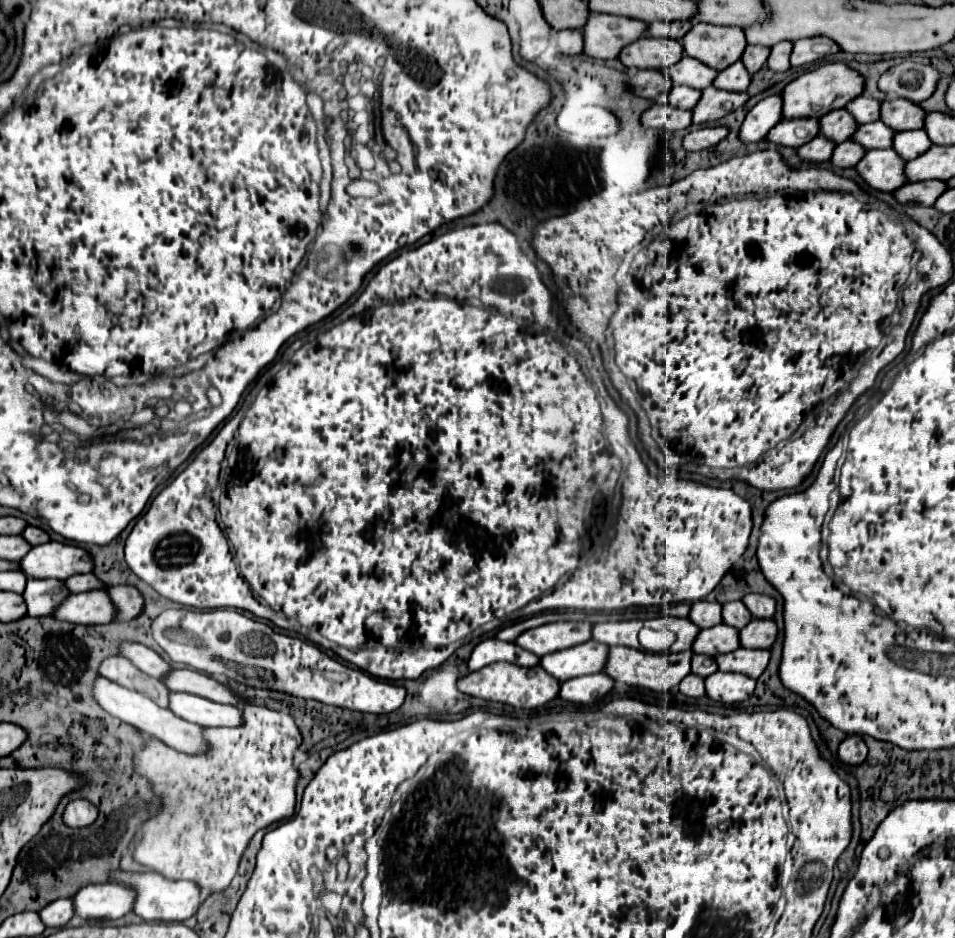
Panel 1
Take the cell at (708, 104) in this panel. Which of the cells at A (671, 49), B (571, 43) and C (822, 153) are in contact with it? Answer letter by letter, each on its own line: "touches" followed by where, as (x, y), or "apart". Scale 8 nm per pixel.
A: apart
B: apart
C: apart

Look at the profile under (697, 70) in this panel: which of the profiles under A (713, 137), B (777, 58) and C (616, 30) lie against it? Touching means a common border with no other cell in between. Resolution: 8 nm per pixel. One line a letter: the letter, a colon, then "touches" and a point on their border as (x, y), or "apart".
A: apart
B: apart
C: apart

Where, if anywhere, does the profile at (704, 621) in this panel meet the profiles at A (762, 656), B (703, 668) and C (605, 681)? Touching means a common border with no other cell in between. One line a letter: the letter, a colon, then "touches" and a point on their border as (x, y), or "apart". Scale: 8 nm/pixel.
A: apart
B: apart
C: apart

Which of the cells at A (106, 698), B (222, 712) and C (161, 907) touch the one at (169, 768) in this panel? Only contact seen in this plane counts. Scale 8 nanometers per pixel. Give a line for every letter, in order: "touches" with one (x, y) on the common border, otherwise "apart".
A: touches (180, 751)
B: touches (234, 726)
C: touches (179, 880)

